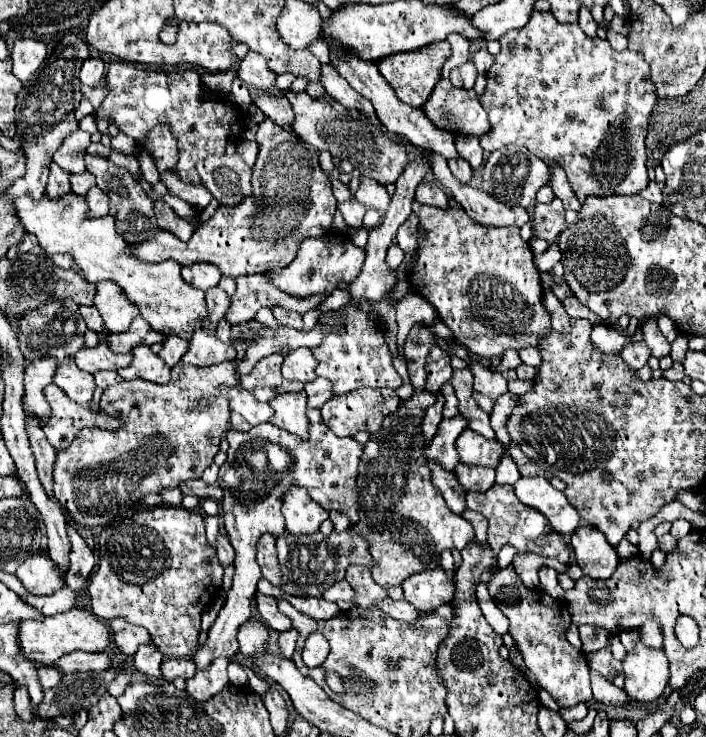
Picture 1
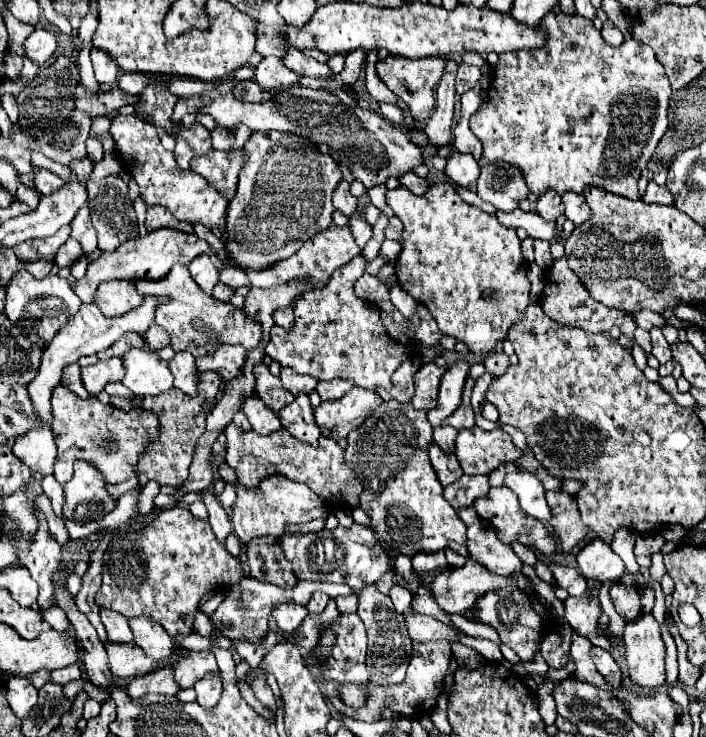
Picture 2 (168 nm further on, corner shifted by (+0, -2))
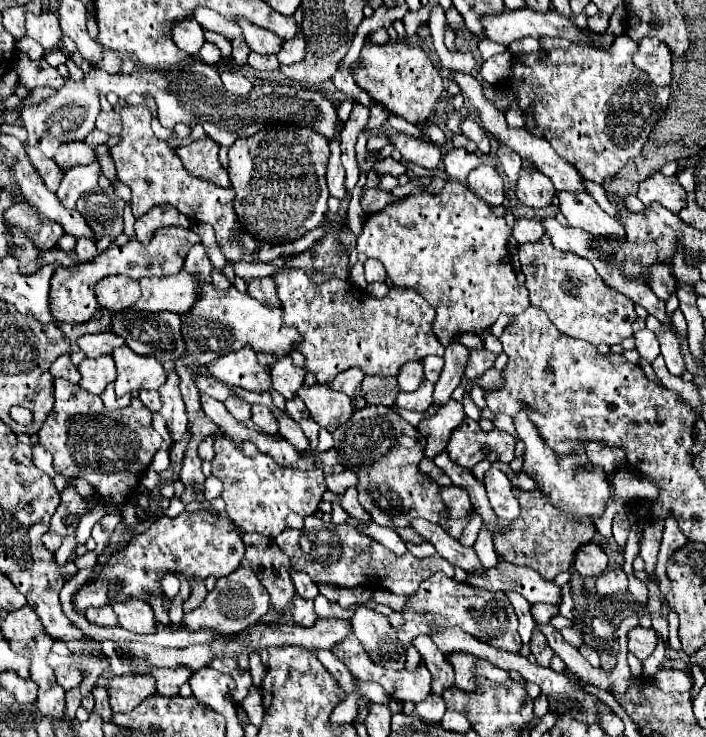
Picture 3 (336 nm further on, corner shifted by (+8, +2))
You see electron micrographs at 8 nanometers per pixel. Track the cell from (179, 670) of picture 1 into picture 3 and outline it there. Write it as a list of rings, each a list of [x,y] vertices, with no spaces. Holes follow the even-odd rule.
[[[118,675],[110,679],[110,707],[114,713],[130,713],[140,701],[156,691],[152,675]]]

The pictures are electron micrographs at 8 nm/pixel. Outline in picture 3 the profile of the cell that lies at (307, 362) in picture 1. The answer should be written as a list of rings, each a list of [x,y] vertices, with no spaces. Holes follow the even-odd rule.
[[[286,355],[286,357],[280,357],[280,359],[274,363],[270,375],[272,375],[272,385],[274,385],[274,389],[276,389],[282,397],[292,399],[292,397],[296,395],[296,391],[302,387],[306,371],[304,371],[302,367],[296,367],[296,365],[292,363],[292,357]]]

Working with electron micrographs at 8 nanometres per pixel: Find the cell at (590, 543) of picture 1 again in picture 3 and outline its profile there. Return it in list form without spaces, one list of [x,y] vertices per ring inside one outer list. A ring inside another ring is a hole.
[[[596,543],[580,545],[576,551],[574,567],[582,577],[600,577],[608,567],[608,555]]]

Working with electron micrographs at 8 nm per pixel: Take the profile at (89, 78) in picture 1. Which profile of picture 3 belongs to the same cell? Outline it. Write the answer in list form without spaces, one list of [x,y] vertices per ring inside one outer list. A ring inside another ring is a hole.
[[[104,49],[104,59],[100,59],[100,63],[96,63],[96,69],[108,71],[108,73],[118,73],[120,71],[120,65],[122,65],[120,55],[116,51]]]

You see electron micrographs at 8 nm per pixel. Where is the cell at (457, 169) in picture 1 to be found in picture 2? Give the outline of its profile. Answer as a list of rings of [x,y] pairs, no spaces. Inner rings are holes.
[[[454,153],[448,157],[448,165],[446,165],[446,177],[456,183],[458,187],[470,187],[476,183],[480,175],[480,167],[474,161],[472,155],[464,155],[464,153]]]

